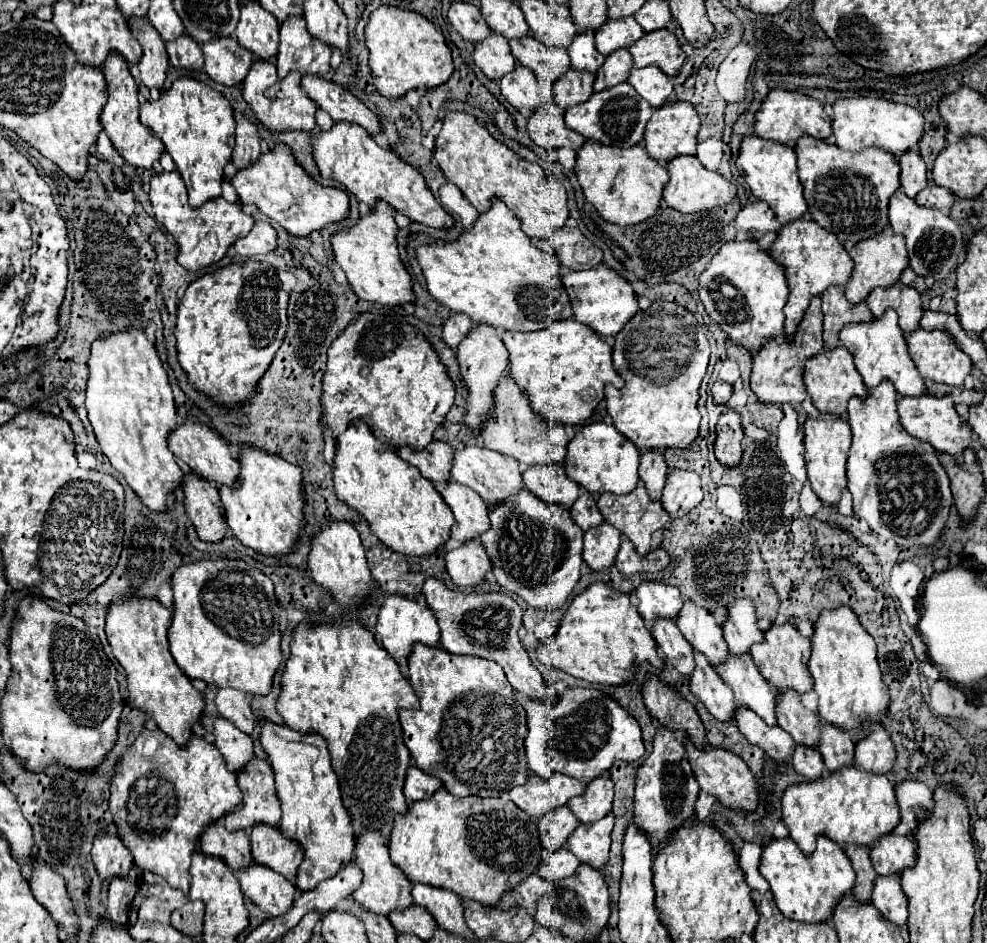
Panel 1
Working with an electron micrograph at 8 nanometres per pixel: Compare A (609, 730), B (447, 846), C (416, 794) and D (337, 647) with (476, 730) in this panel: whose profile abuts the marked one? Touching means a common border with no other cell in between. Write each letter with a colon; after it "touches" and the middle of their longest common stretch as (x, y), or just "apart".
A: touches (524, 739)
B: touches (470, 795)
C: touches (428, 773)
D: touches (401, 724)

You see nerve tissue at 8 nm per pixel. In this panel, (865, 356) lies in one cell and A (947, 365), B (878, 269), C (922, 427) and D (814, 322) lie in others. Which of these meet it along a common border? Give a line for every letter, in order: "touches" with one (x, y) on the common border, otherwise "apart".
A: touches (911, 359)
B: apart
C: touches (913, 396)
D: apart

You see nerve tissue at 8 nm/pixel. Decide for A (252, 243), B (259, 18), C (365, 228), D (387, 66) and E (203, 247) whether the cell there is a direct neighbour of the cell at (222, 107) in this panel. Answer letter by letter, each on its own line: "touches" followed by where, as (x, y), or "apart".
A: apart
B: apart
C: apart
D: apart
E: touches (188, 195)

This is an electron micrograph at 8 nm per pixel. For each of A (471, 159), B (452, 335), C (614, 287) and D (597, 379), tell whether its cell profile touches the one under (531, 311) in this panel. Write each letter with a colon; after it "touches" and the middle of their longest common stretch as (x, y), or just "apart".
A: touches (513, 213)
B: touches (464, 314)
C: touches (567, 293)
D: touches (536, 329)

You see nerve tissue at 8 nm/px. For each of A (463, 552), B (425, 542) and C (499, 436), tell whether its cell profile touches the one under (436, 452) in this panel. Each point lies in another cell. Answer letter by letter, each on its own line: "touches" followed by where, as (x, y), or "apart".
A: apart
B: touches (413, 467)
C: apart

